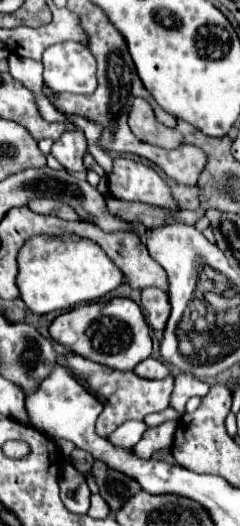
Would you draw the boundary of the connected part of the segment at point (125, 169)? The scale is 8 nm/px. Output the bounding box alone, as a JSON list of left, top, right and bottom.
[108,157,176,211]

